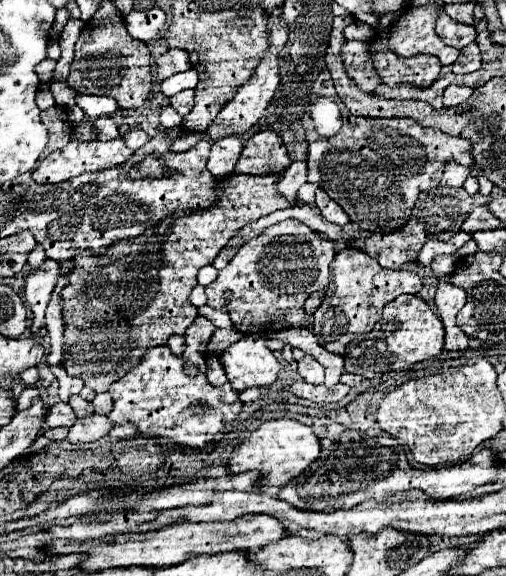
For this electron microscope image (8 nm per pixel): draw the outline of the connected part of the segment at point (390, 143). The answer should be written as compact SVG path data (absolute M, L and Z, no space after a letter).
M338 102L342 108L342 128L336 136L332 138L318 138L312 118L302 118L302 126L306 128L306 134L312 134L308 138L310 148L308 148L308 182L318 184L320 188L326 190L326 194L344 208L344 212L350 216L352 222L356 222L360 228L370 230L370 232L392 232L398 230L408 218L410 210L414 208L416 196L422 190L432 190L434 186L440 184L442 174L446 164L456 162L462 166L472 168L472 152L470 152L470 142L464 138L448 136L440 130L434 128L422 128L410 118L362 118L346 112L344 104Z

